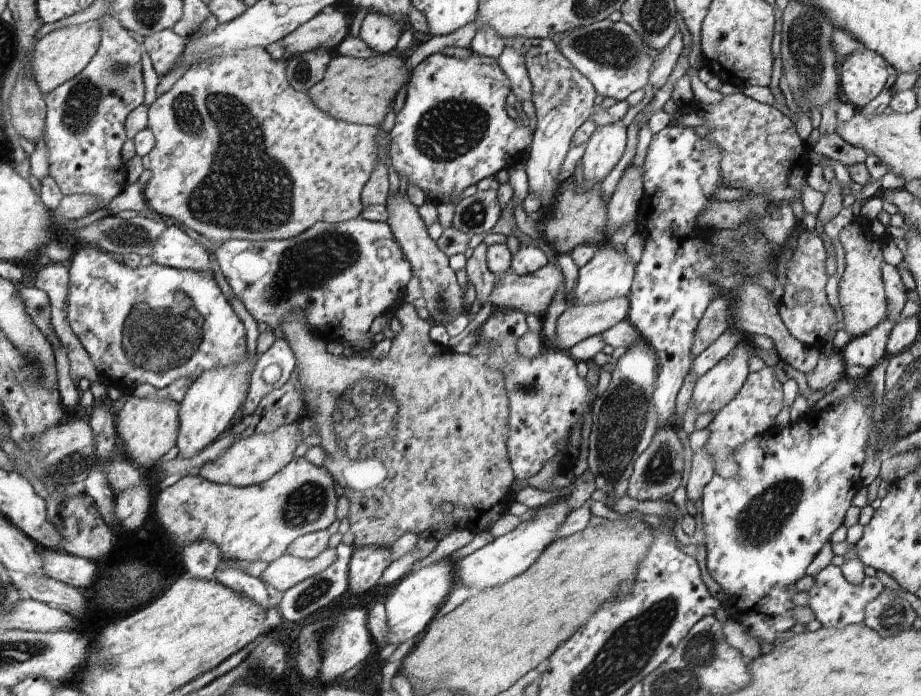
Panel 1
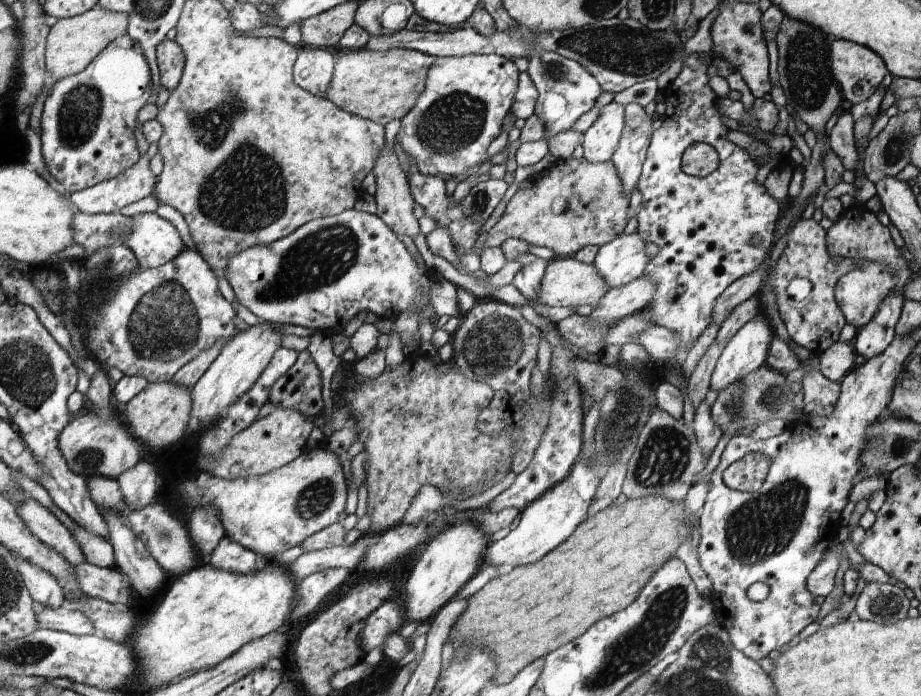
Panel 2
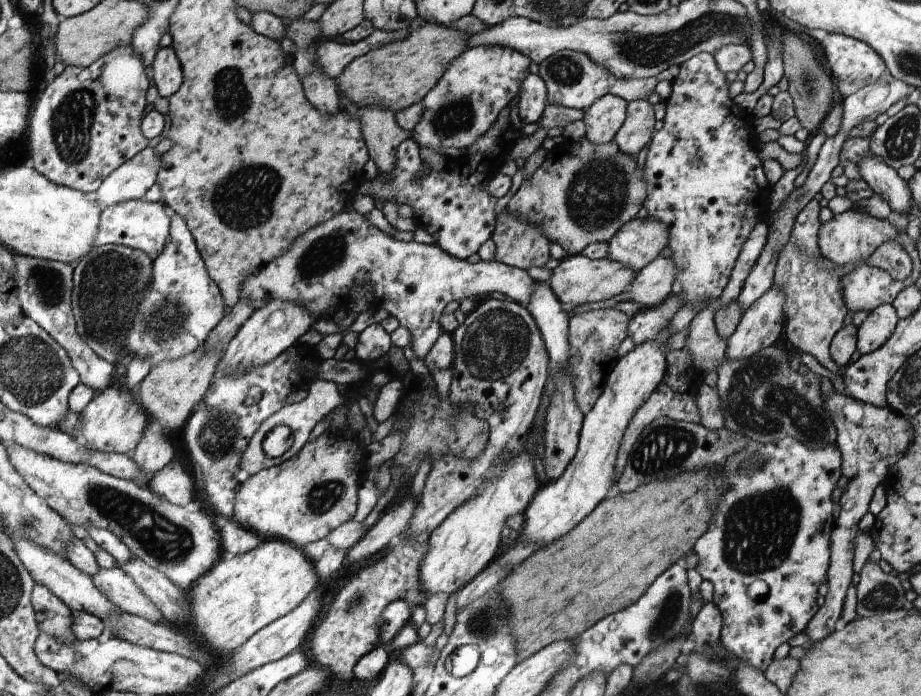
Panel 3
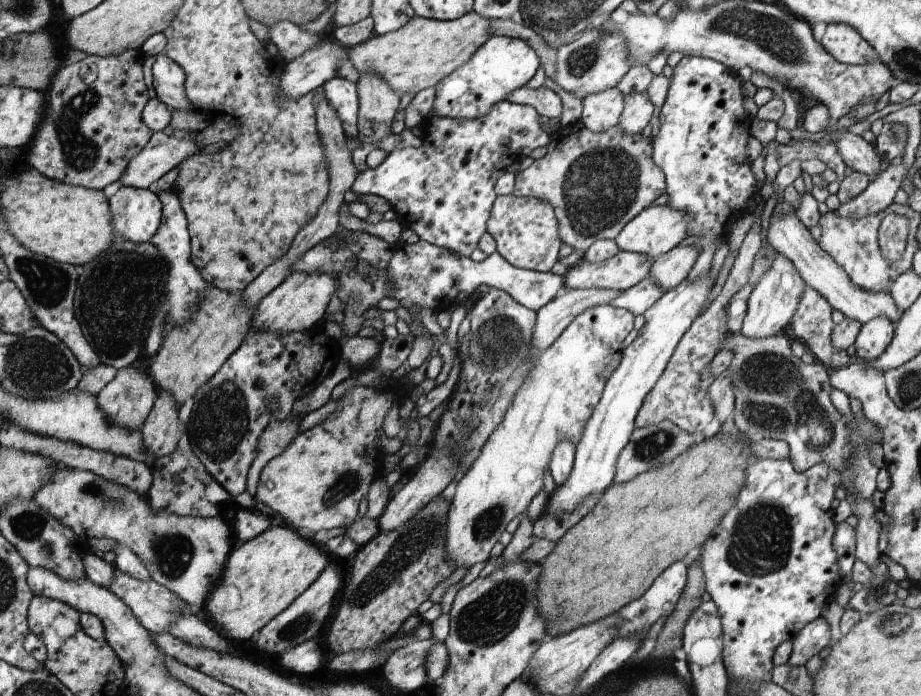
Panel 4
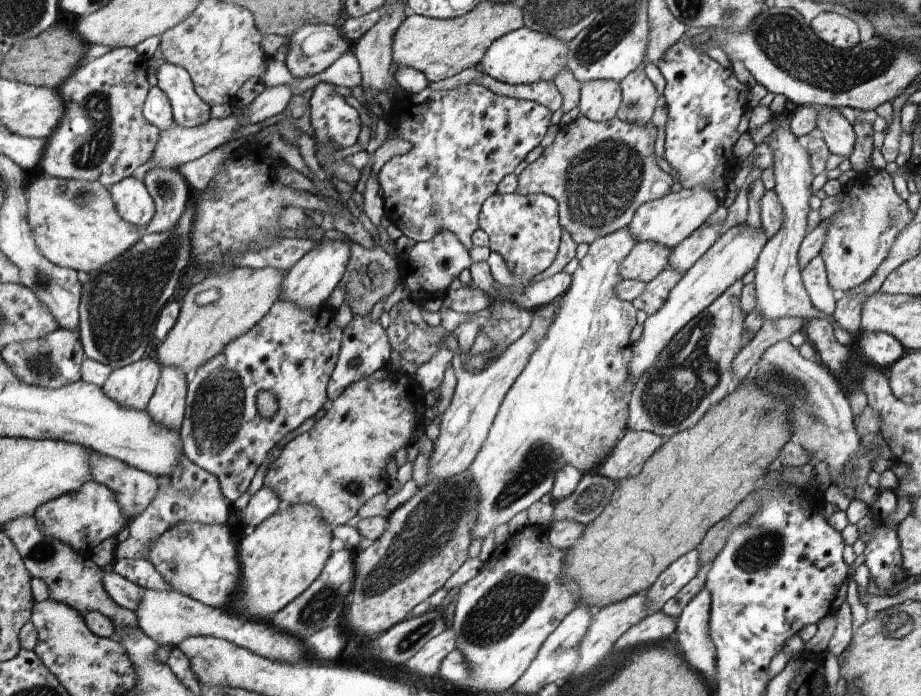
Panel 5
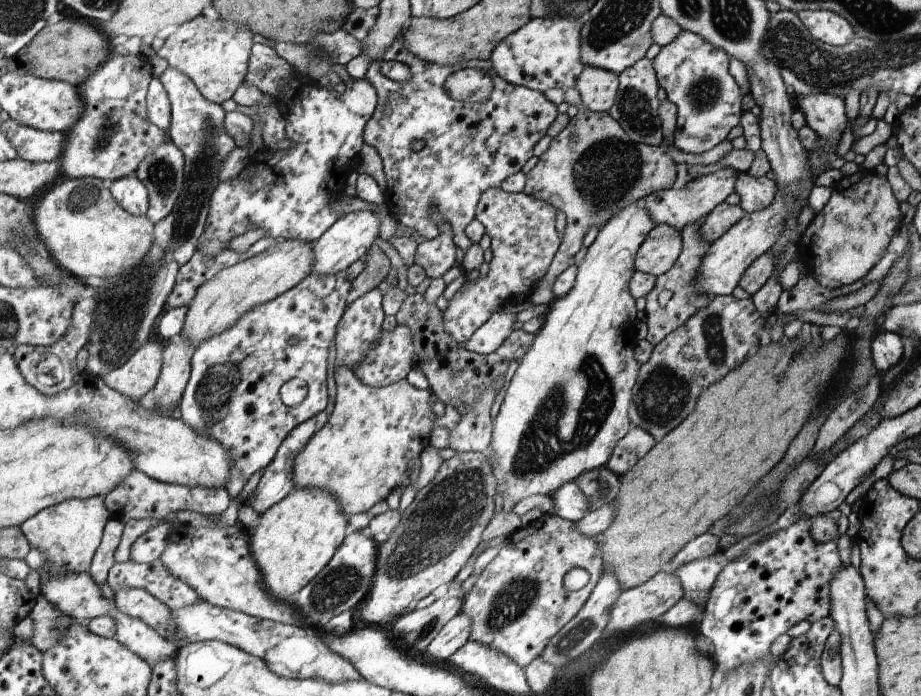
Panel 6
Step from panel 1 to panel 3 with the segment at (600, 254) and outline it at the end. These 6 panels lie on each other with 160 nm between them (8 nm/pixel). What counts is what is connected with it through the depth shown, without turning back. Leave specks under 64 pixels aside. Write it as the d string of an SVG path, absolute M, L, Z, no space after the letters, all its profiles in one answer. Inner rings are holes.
M636 218L612 236L606 258L639 273L666 249L668 230L662 222L652 218Z

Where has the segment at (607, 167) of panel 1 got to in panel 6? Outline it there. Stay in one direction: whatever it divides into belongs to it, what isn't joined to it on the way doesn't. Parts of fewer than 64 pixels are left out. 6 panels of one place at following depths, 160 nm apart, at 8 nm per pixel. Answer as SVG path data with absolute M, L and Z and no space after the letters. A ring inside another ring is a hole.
M587 66L575 88L580 94L584 108L602 114L609 112L616 101L619 78L608 70Z

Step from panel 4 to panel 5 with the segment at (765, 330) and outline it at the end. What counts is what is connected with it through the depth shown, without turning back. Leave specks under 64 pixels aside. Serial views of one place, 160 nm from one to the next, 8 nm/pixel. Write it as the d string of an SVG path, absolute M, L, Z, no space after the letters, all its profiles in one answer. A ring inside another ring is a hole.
M789 115L778 117L775 121L778 126L776 130L769 135L770 150L774 154L774 179L775 194L780 200L782 211L784 212L784 222L781 228L772 236L772 239L766 242L764 249L758 256L754 270L756 270L755 284L756 292L756 309L759 315L764 317L764 322L772 322L772 320L780 320L780 318L811 318L821 317L828 319L834 328L834 336L836 340L851 348L855 343L855 339L850 334L839 328L834 316L827 315L816 309L810 300L810 296L802 282L801 269L798 263L798 252L802 240L807 236L807 217L811 211L809 208L810 196L813 194L811 184L815 178L812 174L812 166L810 156L807 150L802 148L796 137L789 127Z

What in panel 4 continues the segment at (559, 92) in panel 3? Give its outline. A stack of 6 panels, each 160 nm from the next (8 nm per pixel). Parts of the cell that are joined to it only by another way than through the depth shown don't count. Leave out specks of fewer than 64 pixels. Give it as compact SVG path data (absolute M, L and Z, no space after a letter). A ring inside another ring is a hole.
M598 28L586 29L576 40L558 49L554 82L560 89L583 101L592 94L616 87L632 64L628 62L628 48L620 34L602 32Z

